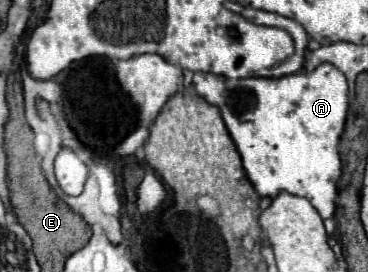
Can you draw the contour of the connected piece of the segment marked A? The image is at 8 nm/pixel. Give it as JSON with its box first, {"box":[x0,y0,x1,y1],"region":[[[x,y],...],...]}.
{"box":[194,63,348,219],"region":[[[324,63],[316,67],[312,73],[300,71],[278,79],[230,79],[214,73],[194,73],[194,87],[200,97],[204,97],[210,105],[220,109],[228,133],[234,139],[242,157],[246,175],[252,181],[258,195],[274,199],[280,191],[288,191],[292,195],[308,199],[322,219],[330,219],[334,215],[334,199],[338,193],[336,181],[340,177],[338,141],[348,115],[348,83],[336,67]]]}

